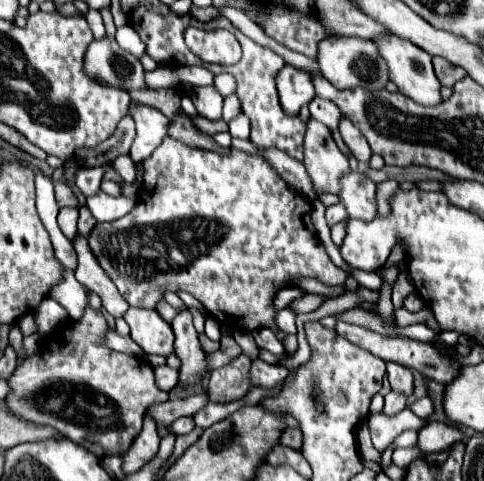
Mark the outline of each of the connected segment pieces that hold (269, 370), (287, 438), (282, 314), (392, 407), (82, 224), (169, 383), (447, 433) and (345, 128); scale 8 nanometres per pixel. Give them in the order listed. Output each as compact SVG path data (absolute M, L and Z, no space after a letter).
M253 358L251 362L251 378L253 384L263 388L273 388L275 384L283 382L289 376L289 370L285 366L273 366L263 362L261 358Z
M287 428L287 430L283 432L283 436L281 436L281 444L283 444L283 446L289 446L289 448L293 448L293 450L301 450L301 446L303 446L301 430L297 430L297 428Z
M283 308L283 310L277 312L275 322L279 324L279 328L281 328L283 332L295 334L295 332L297 332L297 330L295 330L295 316L297 316L297 314L295 314L291 308Z
M389 392L385 396L385 408L383 414L385 416L395 416L397 412L401 412L407 406L407 400L403 400L403 396L399 396L397 392Z
M81 206L81 208L79 208L79 232L81 232L83 236L89 236L89 232L93 230L95 224L97 224L97 220L95 220L93 214L89 212L89 208L87 208L87 206Z
M165 364L165 366L155 368L155 378L157 378L159 388L163 388L165 392L171 392L171 390L179 384L179 370L169 368L169 366Z
M429 422L421 432L419 432L419 452L421 458L435 454L435 452L443 452L449 446L453 446L455 442L463 440L463 432L457 426L449 426L449 424L441 424L441 422Z
M343 116L343 118L339 120L339 132L341 132L345 144L349 146L349 150L353 152L353 156L355 156L361 164L367 164L369 158L371 158L371 148L369 148L369 144L367 144L365 136L351 124L349 118Z

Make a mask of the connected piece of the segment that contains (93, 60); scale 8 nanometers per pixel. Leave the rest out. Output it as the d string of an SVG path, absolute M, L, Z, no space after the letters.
M107 36L99 42L91 42L85 56L85 72L91 78L101 78L111 86L145 88L141 62Z

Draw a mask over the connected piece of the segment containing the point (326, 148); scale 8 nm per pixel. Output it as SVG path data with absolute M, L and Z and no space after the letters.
M309 120L303 148L303 166L311 178L317 198L321 194L337 194L339 176L349 170L349 160L337 148L335 140L331 138L331 130L317 120Z

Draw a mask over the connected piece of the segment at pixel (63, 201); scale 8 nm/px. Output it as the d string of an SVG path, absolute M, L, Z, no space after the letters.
M57 180L57 182L53 182L53 186L55 186L55 198L57 198L59 208L78 205L77 196L73 194L73 190L71 190L71 186L67 182Z

